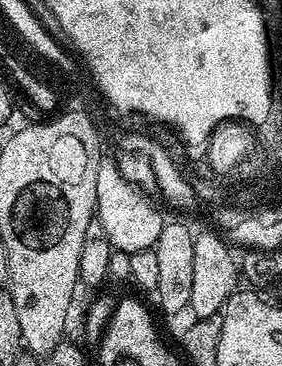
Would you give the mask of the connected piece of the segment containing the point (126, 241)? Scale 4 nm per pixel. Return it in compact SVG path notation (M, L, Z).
M103 157L99 161L99 174L95 177L95 201L96 226L114 251L125 251L131 256L157 246L159 233L163 233L167 222L166 216L161 216L160 209L153 204L154 200L150 196L135 189L135 185L123 177L116 158Z

